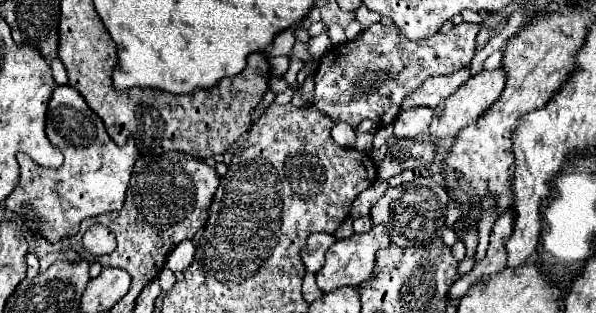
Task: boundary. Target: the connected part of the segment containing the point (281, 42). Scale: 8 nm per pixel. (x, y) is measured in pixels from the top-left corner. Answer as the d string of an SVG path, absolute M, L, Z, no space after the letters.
M291 27L291 29L287 29L287 31L279 33L279 35L273 39L273 43L265 49L265 55L267 55L267 57L275 57L275 55L289 55L289 51L293 49L293 43L295 43L293 29L295 29L295 27Z

